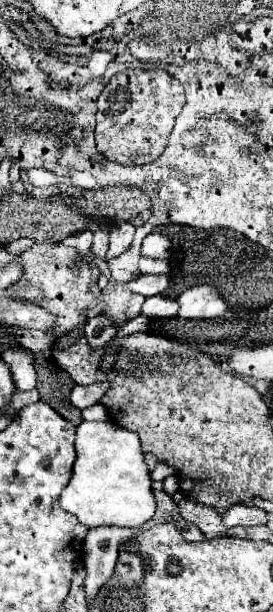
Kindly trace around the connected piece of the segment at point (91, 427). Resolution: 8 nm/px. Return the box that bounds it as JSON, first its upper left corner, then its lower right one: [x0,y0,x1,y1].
[60,421,156,527]

